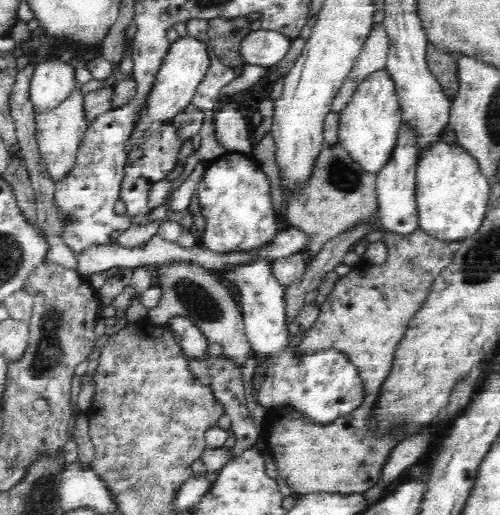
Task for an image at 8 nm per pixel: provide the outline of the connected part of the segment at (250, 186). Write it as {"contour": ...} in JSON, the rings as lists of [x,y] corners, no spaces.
{"contour":[[[226,151],[210,160],[197,192],[200,211],[205,219],[200,241],[214,252],[250,251],[267,244],[279,231],[270,201],[270,179],[252,153]]]}

